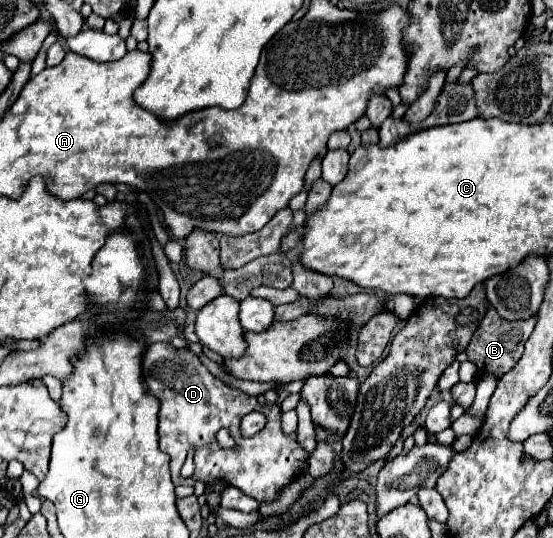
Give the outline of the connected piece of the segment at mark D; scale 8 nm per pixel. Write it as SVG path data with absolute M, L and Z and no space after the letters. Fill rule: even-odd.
M152 343L152 347L146 349L142 369L144 369L144 381L150 389L150 393L162 401L160 415L158 415L158 419L160 419L160 427L158 427L160 449L170 455L170 471L172 471L172 483L174 485L184 485L186 483L186 485L194 487L196 481L202 481L202 483L208 485L208 483L214 483L214 481L220 479L226 485L236 487L242 493L246 493L248 497L256 499L258 503L264 503L264 501L270 503L278 497L278 493L288 483L298 479L300 469L308 463L308 451L304 451L304 447L298 443L296 433L286 435L282 431L282 427L280 427L280 417L282 417L280 405L260 405L256 401L256 397L250 397L250 395L246 395L246 393L242 393L234 387L228 387L224 381L216 379L190 349L174 349L170 343ZM250 411L262 411L268 417L268 423L260 433L256 433L250 439L244 439L240 435L240 421ZM220 429L230 431L230 435L236 441L238 449L224 449L224 447L218 445L216 433ZM184 453L192 453L192 459L194 459L194 465L196 465L194 477L190 477L190 479L180 477L180 467L184 465Z

